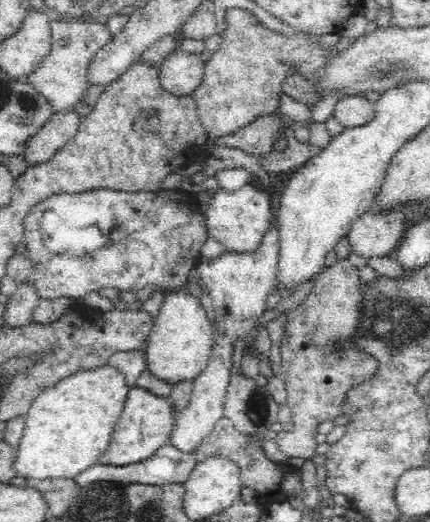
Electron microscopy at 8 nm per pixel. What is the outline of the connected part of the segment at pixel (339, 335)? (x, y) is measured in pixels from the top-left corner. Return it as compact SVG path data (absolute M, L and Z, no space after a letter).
M337 259L331 267L325 269L316 277L316 283L311 295L301 304L289 311L289 323L281 341L281 376L285 381L288 401L286 405L291 409L293 431L281 431L274 437L279 449L289 457L303 457L308 459L315 455L314 434L316 427L323 421L332 421L341 415L343 399L351 386L357 385L375 373L378 363L375 359L363 355L353 347L351 337L355 339L355 331L359 325L361 314L361 289L363 281L359 279L357 267L351 265L348 259Z

